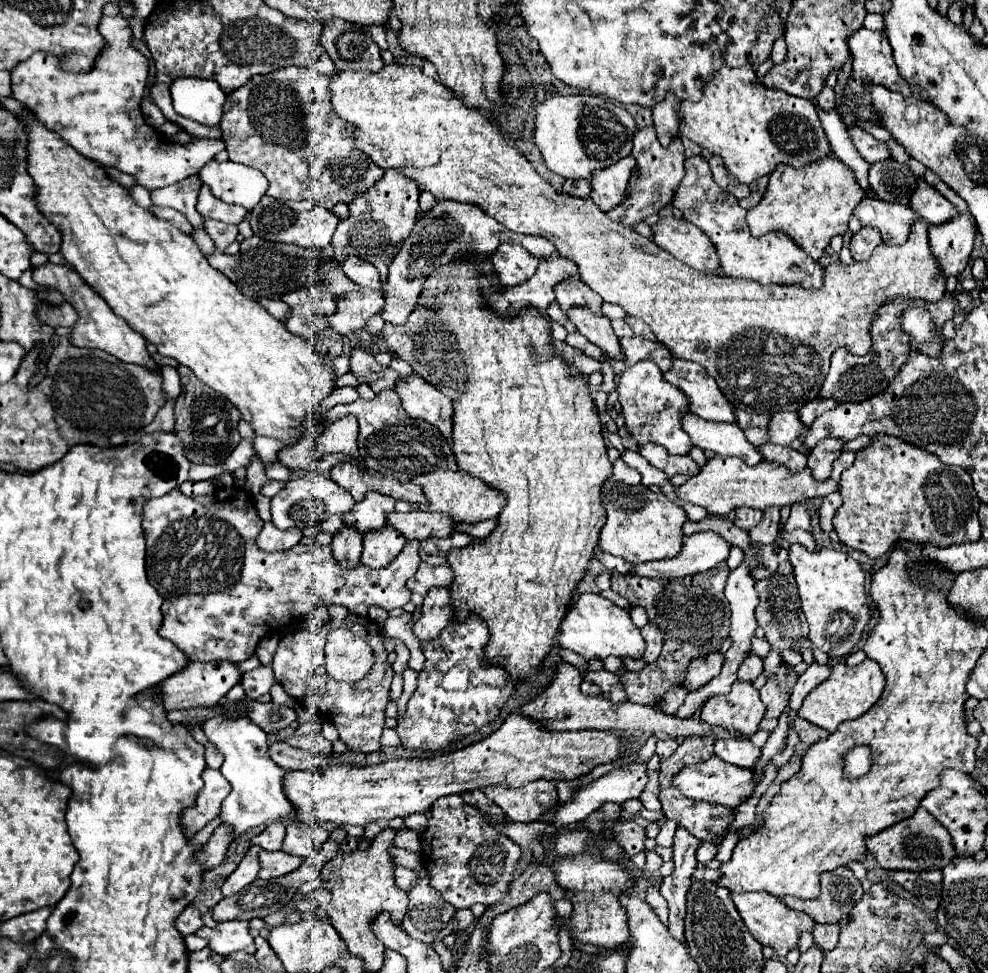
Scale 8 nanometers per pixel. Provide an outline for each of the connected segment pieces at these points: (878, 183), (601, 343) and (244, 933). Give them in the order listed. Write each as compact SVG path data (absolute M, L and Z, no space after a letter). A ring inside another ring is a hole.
M883 160L869 168L869 184L877 198L909 206L909 196L915 188L915 174L907 164L895 160Z
M571 306L565 314L575 324L579 334L583 334L591 344L599 346L611 358L623 358L619 340L611 328L611 320L607 316L593 314L593 312L589 312L589 308L583 308L583 306Z
M217 922L215 928L199 928L195 932L199 938L205 938L213 952L225 956L237 950L245 950L249 954L255 952L253 936L249 934L249 922Z

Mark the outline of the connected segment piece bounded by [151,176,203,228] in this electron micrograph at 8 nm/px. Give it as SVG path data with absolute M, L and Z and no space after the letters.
M187 176L179 184L153 190L151 198L155 206L169 206L183 212L191 222L191 226L197 228L197 226L203 226L203 218L197 216L197 210L195 210L199 188L201 188L201 180L197 176Z

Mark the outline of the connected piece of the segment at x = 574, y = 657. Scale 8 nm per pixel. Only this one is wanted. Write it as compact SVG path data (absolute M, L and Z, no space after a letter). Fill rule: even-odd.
M559 648L559 651L564 661L570 664L573 664L573 662L583 662L583 668L579 668L579 666L575 666L575 667L578 668L579 671L582 673L588 671L587 670L588 662L585 658L579 656L575 652L568 649Z

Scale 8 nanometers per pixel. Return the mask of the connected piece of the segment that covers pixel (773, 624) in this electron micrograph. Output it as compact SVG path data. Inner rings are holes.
M785 562L779 566L779 570L765 578L765 580L757 580L755 590L759 594L759 604L755 610L755 620L763 630L769 630L769 644L771 648L777 650L785 650L785 648L793 648L799 650L803 646L811 646L809 642L809 624L805 620L805 614L801 612L801 600L797 596L797 586L793 580L793 570L791 564Z

